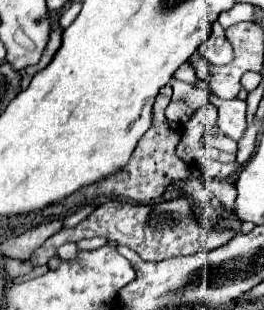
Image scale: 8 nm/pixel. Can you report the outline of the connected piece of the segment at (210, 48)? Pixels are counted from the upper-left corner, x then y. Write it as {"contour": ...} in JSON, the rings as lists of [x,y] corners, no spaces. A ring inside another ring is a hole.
{"contour":[[[219,21],[213,23],[211,33],[207,41],[199,47],[199,53],[211,63],[211,65],[229,65],[233,61],[233,47],[225,37],[225,29],[219,25]]]}

